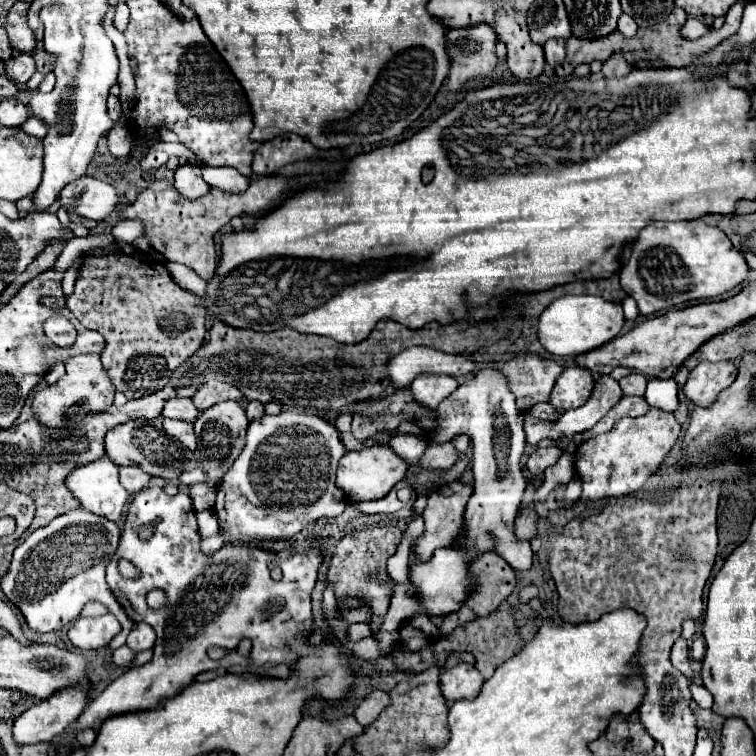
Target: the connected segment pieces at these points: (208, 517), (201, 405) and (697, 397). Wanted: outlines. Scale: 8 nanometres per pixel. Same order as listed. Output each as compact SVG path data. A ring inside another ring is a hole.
M212 509L198 511L196 517L198 517L198 527L200 527L200 535L202 535L202 539L218 533L218 521L216 521L216 515L212 513Z
M210 379L196 391L194 395L194 405L198 409L199 413L202 413L202 409L208 409L220 401L242 401L244 395L230 383L220 383L217 379Z
M732 361L698 363L684 385L684 395L698 407L708 407L716 401L718 393L728 389L736 379L736 365Z

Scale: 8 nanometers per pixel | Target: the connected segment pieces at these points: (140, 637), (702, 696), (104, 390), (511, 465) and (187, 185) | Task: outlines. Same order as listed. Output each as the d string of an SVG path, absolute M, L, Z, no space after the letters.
M136 623L128 635L128 647L132 651L144 651L144 649L152 649L156 641L154 629L148 623Z
M692 683L690 685L690 693L692 693L692 699L702 707L702 709L710 709L712 707L712 695L710 695L710 691L704 687L704 685L696 685L696 683Z
M78 355L68 359L66 363L66 377L58 379L54 385L36 391L32 401L34 417L50 429L60 429L68 425L76 425L92 411L104 411L114 401L114 385L100 363L100 355Z
M482 369L474 379L460 385L448 399L438 405L438 425L433 443L444 443L456 435L468 435L474 443L473 493L464 511L464 527L468 529L468 541L476 553L488 553L492 549L496 555L504 557L508 565L516 571L526 571L532 567L532 547L530 541L518 539L514 535L514 519L520 511L522 495L526 489L526 477L520 469L520 457L524 453L524 415L518 413L514 395L506 385L506 377L496 369Z
M186 163L186 165L180 165L176 171L174 171L174 187L184 195L184 197L202 197L208 193L210 185L202 179L202 173L200 173L200 165L192 165L192 163Z

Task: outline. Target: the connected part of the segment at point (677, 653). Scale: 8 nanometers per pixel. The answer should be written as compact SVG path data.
M682 637L672 647L672 665L692 681L694 673L692 673L692 667L690 667L690 643Z

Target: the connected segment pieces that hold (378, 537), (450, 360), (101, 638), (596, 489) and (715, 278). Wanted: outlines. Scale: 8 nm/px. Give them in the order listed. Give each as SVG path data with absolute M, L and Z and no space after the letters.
M374 527L374 529L364 529L356 531L354 535L346 535L344 539L338 541L336 553L330 563L328 571L328 585L336 589L336 599L342 601L344 595L362 595L370 605L364 605L360 609L344 609L342 617L344 621L370 621L372 615L386 615L388 605L390 605L390 595L392 589L388 585L388 573L386 573L386 561L396 553L396 547L402 539L402 531L398 527Z
M410 347L390 359L388 373L392 385L402 389L412 383L412 379L420 373L438 373L450 377L464 377L474 371L474 361L464 355L448 355L428 347Z
M106 613L102 617L78 617L68 629L68 639L78 649L102 649L118 633L118 619L112 613Z
M650 409L644 417L622 417L608 433L596 435L576 451L576 471L582 479L582 501L618 499L638 491L646 479L658 471L664 457L676 445L680 425L672 413Z
M654 221L640 231L630 261L620 271L622 289L636 299L642 315L654 315L680 303L732 291L746 281L748 265L732 241L704 221Z

